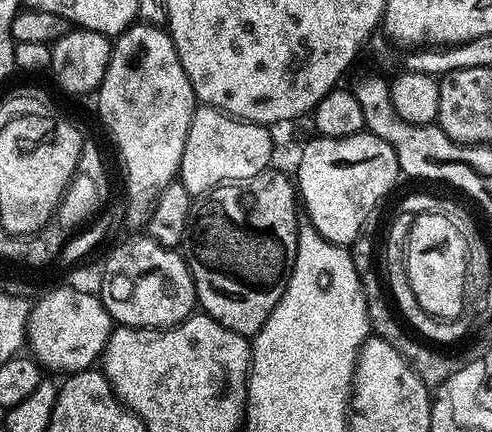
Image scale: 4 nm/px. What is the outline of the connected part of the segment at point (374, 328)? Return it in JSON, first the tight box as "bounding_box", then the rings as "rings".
{"bounding_box":[352,238,452,388],"rings":[[[359,238],[352,245],[352,266],[359,274],[362,291],[365,294],[367,321],[371,331],[388,342],[398,353],[400,353],[413,366],[418,377],[429,388],[438,388],[447,380],[452,371],[451,365],[444,364],[441,354],[434,350],[435,347],[424,343],[415,335],[412,335],[397,318],[393,305],[391,304],[387,289],[381,277],[374,272],[374,244],[367,238]]]}

